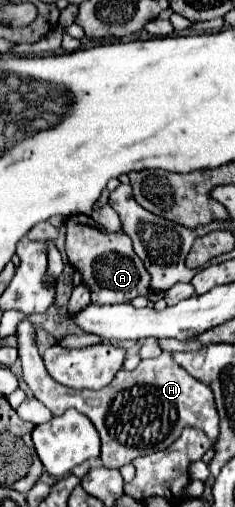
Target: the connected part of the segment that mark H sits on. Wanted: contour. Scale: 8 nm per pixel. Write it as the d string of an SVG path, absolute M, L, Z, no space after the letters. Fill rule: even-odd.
M27 319L19 323L17 339L23 361L23 379L31 387L33 397L49 407L53 415L63 415L71 407L87 415L101 435L101 461L109 469L119 469L135 457L167 449L181 435L185 425L195 425L213 439L219 435L219 415L213 391L191 377L183 367L175 365L169 351L163 351L155 359L143 359L133 371L121 369L113 383L101 391L77 391L49 377L35 347L35 327Z

